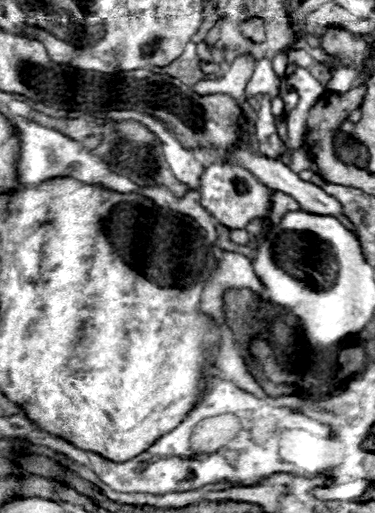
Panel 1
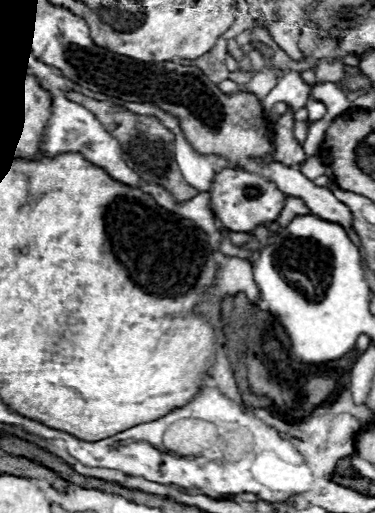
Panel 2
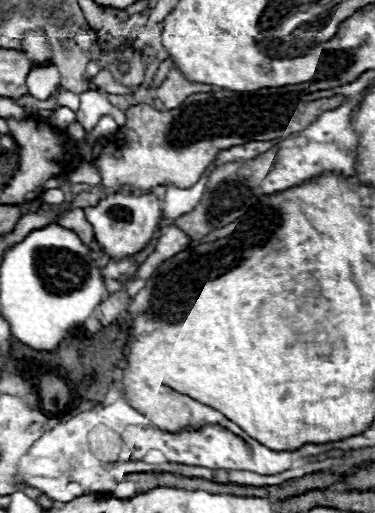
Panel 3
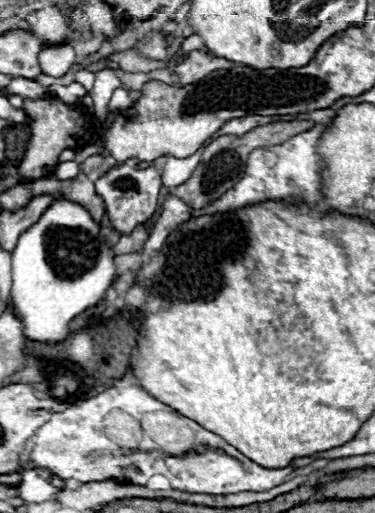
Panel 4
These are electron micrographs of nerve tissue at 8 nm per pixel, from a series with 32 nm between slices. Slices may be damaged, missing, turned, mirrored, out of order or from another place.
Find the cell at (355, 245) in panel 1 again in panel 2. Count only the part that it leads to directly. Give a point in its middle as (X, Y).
(312, 277)

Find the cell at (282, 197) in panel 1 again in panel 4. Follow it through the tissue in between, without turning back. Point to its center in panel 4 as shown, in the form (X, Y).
(80, 190)

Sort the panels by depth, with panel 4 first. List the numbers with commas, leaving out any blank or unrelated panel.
4, 3, 2, 1

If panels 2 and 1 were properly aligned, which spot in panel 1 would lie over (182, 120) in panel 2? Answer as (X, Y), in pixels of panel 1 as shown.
(164, 124)

